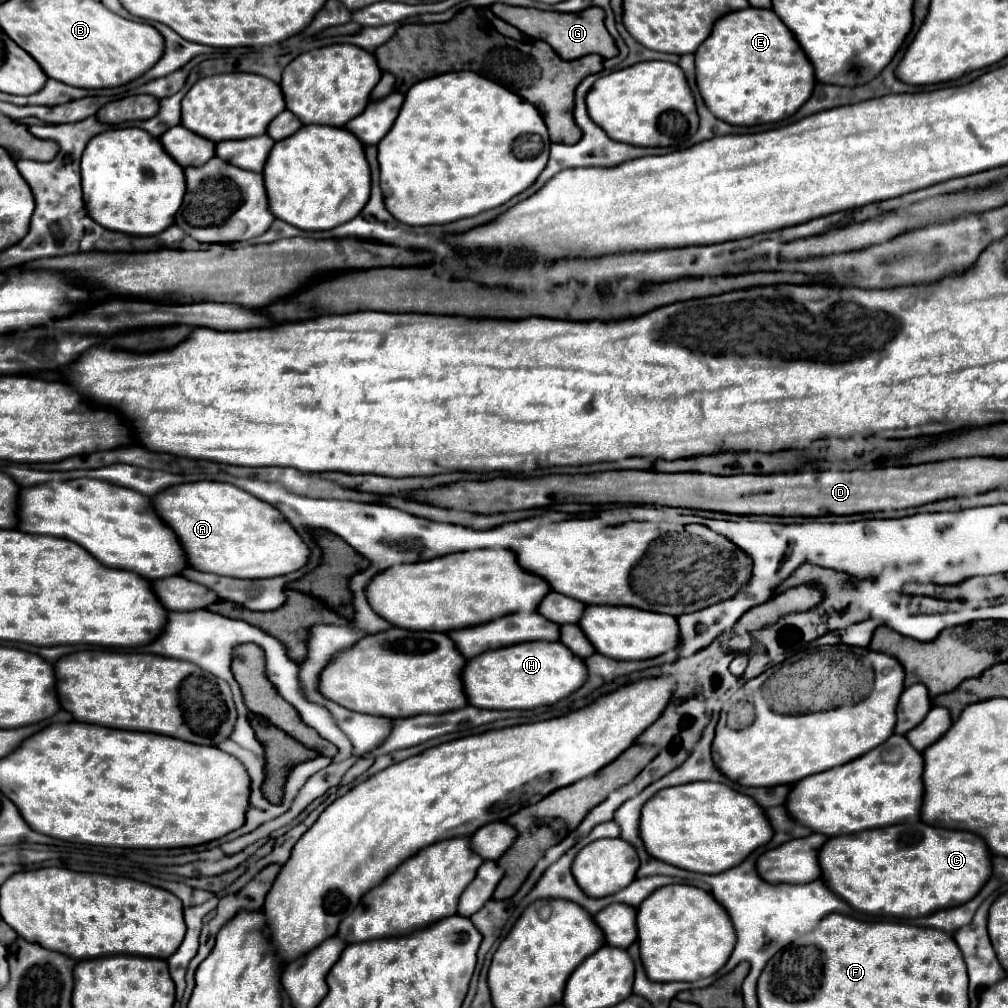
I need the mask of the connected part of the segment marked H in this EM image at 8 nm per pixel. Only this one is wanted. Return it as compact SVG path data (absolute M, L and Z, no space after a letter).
M529 641L525 645L511 645L509 649L497 649L497 653L485 653L473 661L467 661L461 677L469 705L477 705L479 709L533 709L553 705L569 697L573 691L581 689L587 681L587 669L585 661L577 657L573 651L565 649L565 645L559 641Z

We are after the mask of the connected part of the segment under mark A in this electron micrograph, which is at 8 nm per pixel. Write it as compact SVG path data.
M197 481L165 489L153 503L165 523L185 545L189 565L201 571L227 571L227 577L267 579L299 571L309 563L311 551L291 523L273 505L247 491L217 481Z

